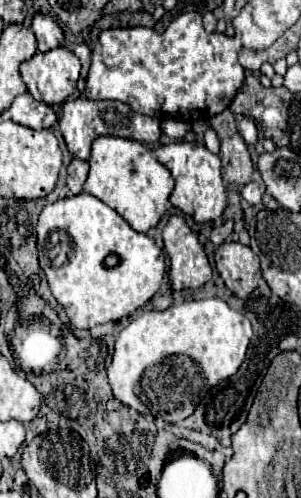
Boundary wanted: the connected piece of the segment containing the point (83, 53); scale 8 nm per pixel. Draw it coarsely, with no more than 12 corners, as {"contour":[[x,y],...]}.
{"contour":[[78,44],[74,54],[82,65],[80,76],[86,78],[90,68],[90,48]]}

